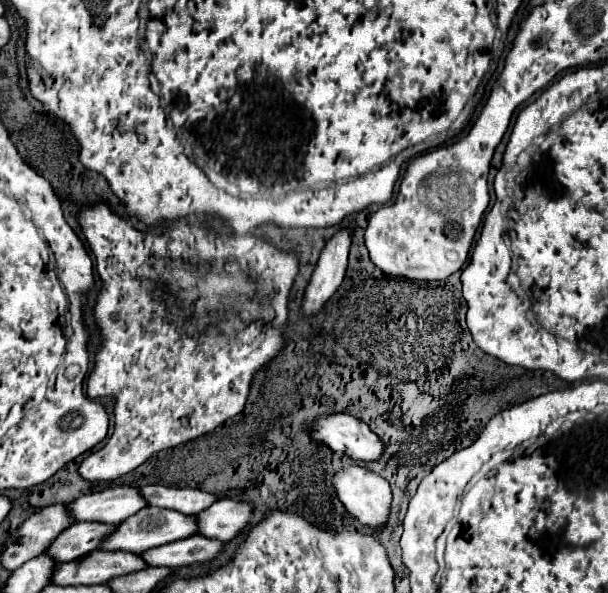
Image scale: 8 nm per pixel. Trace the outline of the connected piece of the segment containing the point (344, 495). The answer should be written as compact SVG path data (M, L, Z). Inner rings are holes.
M345 466L339 474L335 474L335 490L345 508L371 532L379 532L385 528L389 512L391 512L391 486L385 478L369 472L363 466Z

